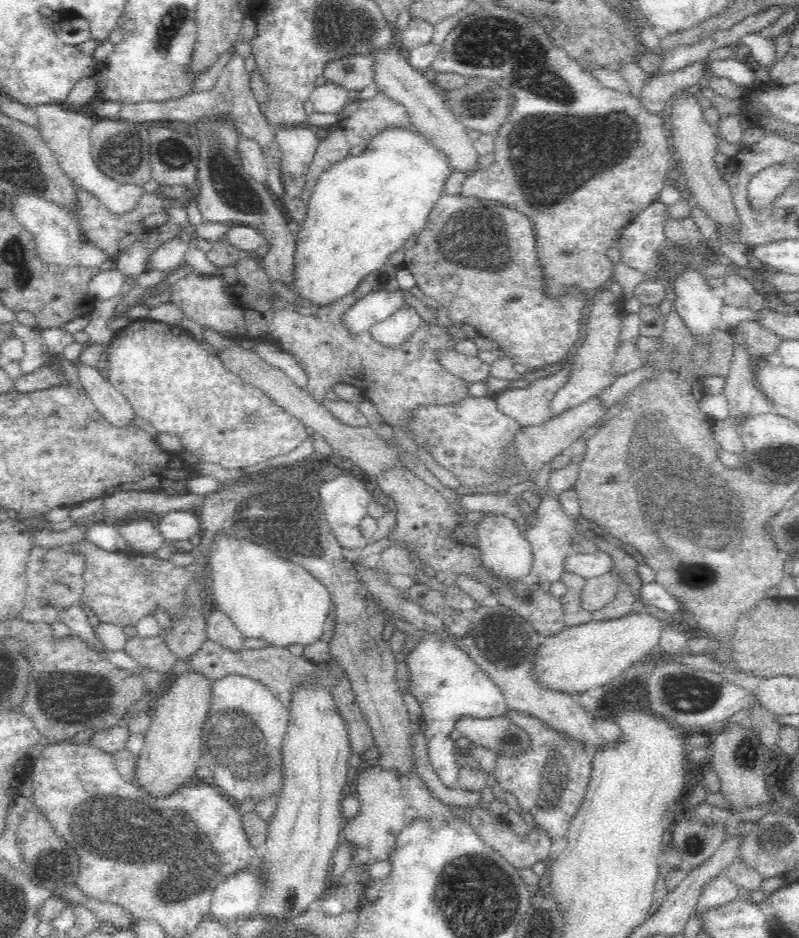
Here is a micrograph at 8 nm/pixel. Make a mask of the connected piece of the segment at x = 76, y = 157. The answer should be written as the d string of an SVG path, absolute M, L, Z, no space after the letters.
M40 104L34 106L34 114L36 114L36 132L42 140L42 144L52 152L52 156L58 160L60 168L64 170L64 174L72 180L72 184L76 188L80 188L82 192L88 192L92 196L96 196L98 200L102 200L102 204L108 206L110 212L114 214L134 214L136 206L138 206L138 198L146 192L142 186L136 184L122 184L114 178L110 178L108 174L104 174L100 170L100 166L96 164L94 156L92 156L92 138L90 138L90 130L96 124L94 118L88 118L80 112L70 112L70 110L62 110L60 104Z

